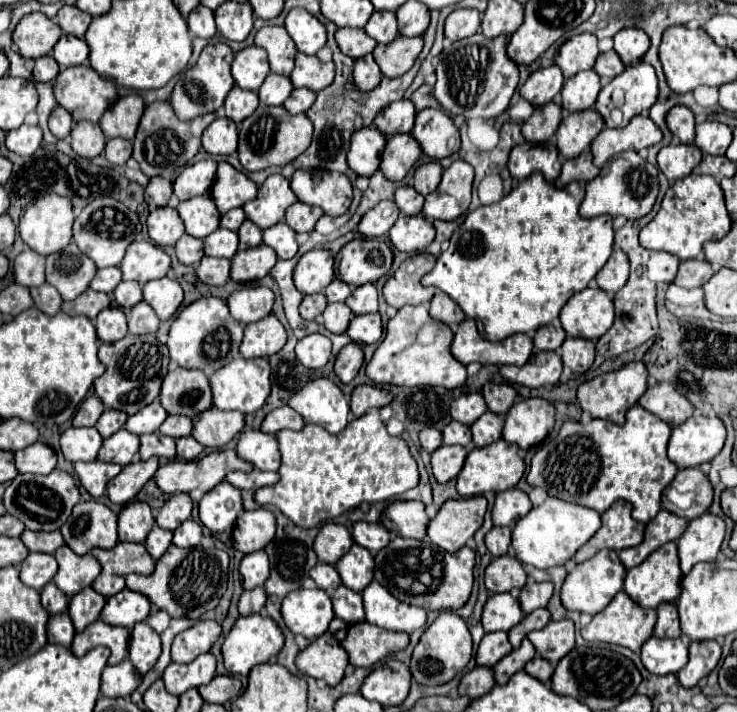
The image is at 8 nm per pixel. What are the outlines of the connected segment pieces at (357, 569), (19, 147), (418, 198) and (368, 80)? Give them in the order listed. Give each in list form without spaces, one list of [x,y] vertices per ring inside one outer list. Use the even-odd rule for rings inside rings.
[[[354,545],[338,563],[336,569],[342,577],[342,583],[352,591],[364,591],[374,579],[374,555],[366,547]]]
[[[22,125],[14,131],[8,133],[6,137],[6,147],[18,155],[32,155],[42,143],[42,129],[30,127],[30,125]]]
[[[402,185],[398,191],[396,191],[396,197],[394,197],[398,209],[404,213],[404,215],[418,215],[422,205],[424,205],[424,197],[412,187],[412,185]]]
[[[364,55],[354,63],[354,83],[360,91],[372,91],[382,81],[382,71],[374,61],[374,55]]]

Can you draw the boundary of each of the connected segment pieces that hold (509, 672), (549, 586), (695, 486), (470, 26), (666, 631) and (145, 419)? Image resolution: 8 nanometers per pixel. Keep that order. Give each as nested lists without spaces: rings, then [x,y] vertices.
[[[524,639],[518,649],[514,649],[512,653],[508,653],[508,655],[494,667],[496,683],[498,683],[498,685],[506,685],[508,679],[510,679],[514,673],[522,671],[524,665],[526,665],[530,659],[534,659],[534,655],[536,655],[534,645],[530,643],[530,639]]]
[[[532,583],[532,585],[524,585],[520,591],[520,607],[524,613],[530,613],[538,607],[546,607],[550,597],[554,593],[554,583]]]
[[[698,467],[678,471],[678,475],[672,481],[672,487],[676,487],[680,493],[694,491],[696,499],[694,499],[694,505],[686,511],[680,511],[680,509],[674,509],[674,507],[668,509],[668,511],[672,511],[672,513],[690,521],[690,519],[704,515],[710,509],[710,505],[712,505],[712,485],[710,485],[708,477]]]
[[[456,9],[448,15],[444,35],[450,41],[464,39],[468,35],[474,35],[480,29],[480,11],[478,9]]]
[[[660,603],[658,611],[658,621],[654,627],[654,635],[656,637],[680,637],[680,619],[678,619],[678,609],[674,603]]]
[[[156,399],[156,403],[150,403],[148,407],[144,407],[144,411],[138,411],[136,415],[130,415],[126,425],[124,425],[124,429],[128,429],[130,433],[136,433],[136,435],[156,433],[166,417],[168,415],[166,415],[164,407]]]

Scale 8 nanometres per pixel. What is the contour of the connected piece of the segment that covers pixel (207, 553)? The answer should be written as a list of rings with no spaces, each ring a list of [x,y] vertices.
[[[170,545],[168,551],[156,561],[156,571],[148,577],[144,575],[128,575],[126,587],[138,593],[144,593],[156,607],[170,613],[170,617],[186,617],[200,619],[208,609],[214,609],[222,599],[228,583],[228,553],[216,547],[204,549],[180,549]]]

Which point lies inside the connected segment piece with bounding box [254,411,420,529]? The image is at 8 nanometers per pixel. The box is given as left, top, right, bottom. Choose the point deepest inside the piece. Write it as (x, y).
(322, 476)

